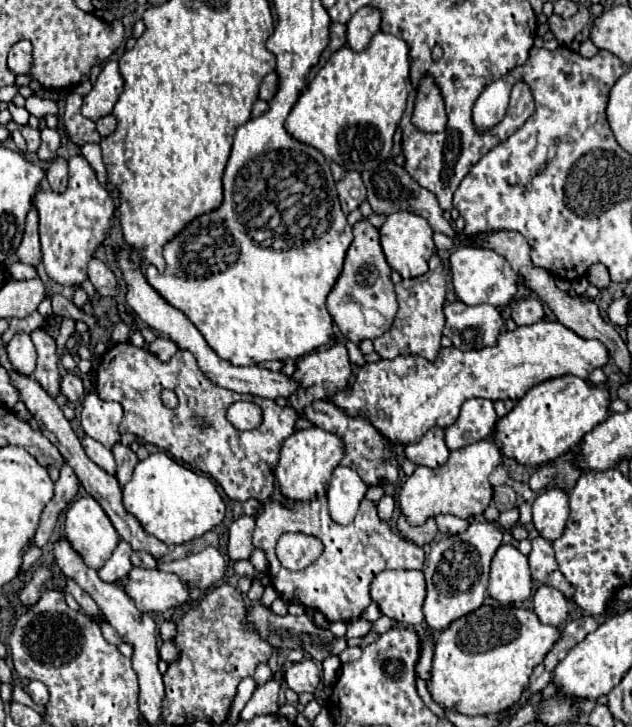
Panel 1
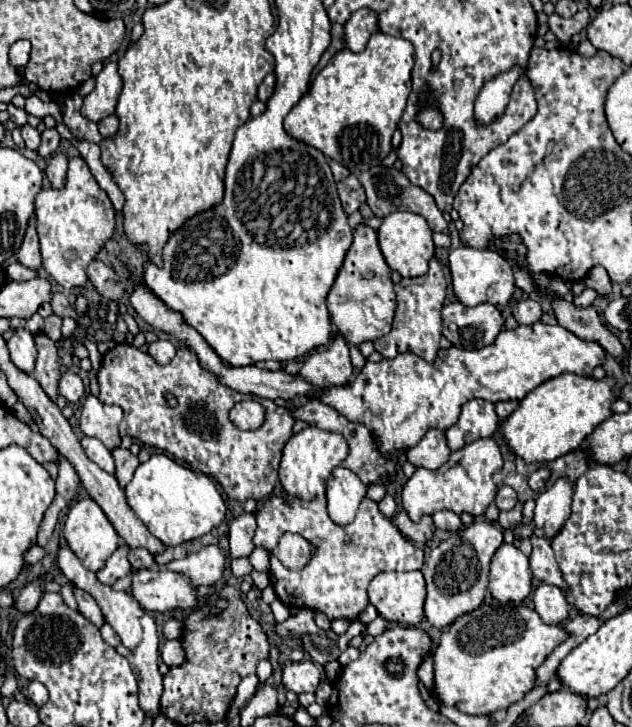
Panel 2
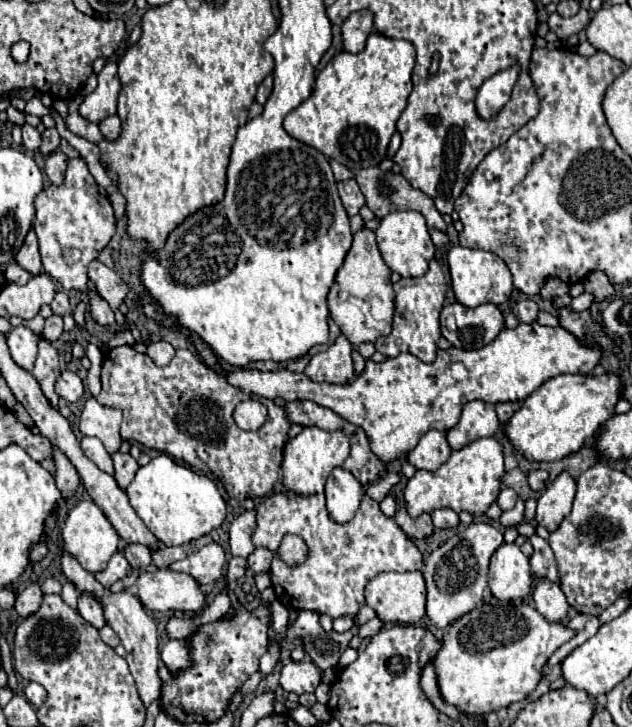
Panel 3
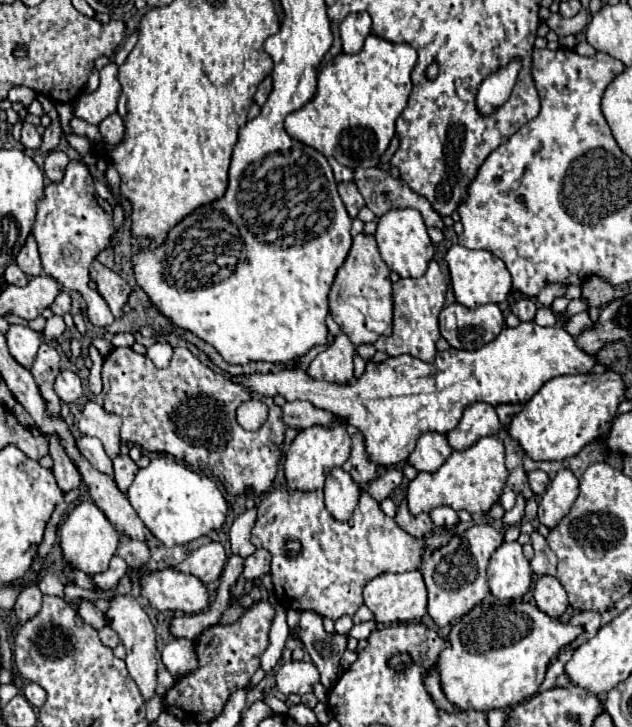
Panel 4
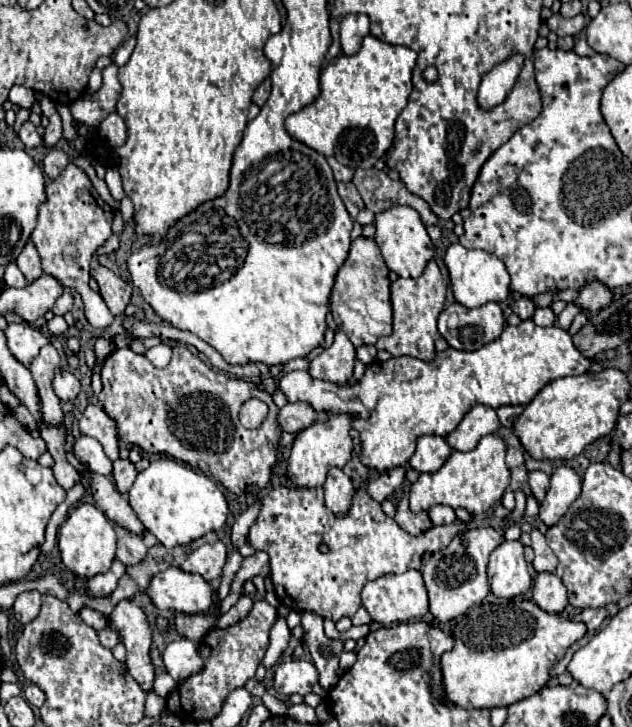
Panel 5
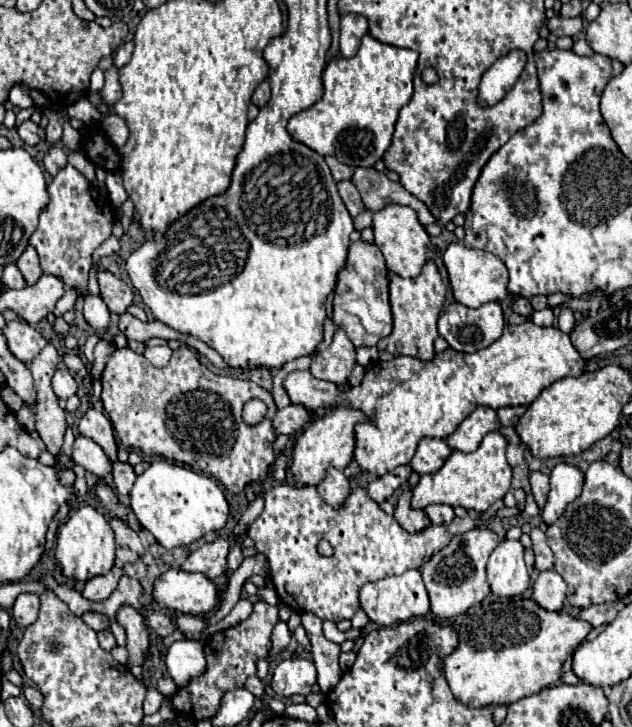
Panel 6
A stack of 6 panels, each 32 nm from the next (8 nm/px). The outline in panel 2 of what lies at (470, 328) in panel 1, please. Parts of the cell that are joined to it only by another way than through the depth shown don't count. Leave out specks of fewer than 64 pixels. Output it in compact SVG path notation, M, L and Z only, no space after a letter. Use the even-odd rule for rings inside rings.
M462 302L444 306L444 336L462 350L490 346L504 328L504 318L492 304L478 304L474 308Z

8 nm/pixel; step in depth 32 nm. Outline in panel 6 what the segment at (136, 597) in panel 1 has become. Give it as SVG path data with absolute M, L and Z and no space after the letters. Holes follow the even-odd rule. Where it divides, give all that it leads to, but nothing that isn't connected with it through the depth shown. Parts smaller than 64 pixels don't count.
M170 568L160 574L152 590L154 600L162 608L172 608L184 614L208 614L222 600L220 590L200 574L190 574L180 568Z

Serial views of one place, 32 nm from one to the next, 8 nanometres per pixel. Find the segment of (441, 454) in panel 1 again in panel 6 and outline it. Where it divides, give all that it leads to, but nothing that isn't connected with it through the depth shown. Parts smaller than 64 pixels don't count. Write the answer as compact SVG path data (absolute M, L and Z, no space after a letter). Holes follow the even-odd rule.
M422 438L414 458L410 460L412 470L418 474L432 474L442 468L446 458L452 454L450 446L440 438Z

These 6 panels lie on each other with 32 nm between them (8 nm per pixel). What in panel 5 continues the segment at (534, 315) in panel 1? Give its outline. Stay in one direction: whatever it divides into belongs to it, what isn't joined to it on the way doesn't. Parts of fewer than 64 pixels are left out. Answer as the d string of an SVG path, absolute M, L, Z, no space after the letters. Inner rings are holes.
M520 298L520 300L514 302L512 310L514 310L514 314L518 314L522 320L530 320L530 318L534 316L536 306L534 306L534 302L532 302L530 298Z

